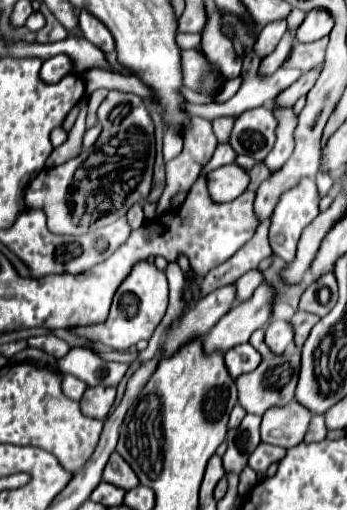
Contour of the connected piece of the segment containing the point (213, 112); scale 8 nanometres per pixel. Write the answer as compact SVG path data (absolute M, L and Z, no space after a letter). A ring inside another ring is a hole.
M251 52L243 58L243 70L241 70L241 88L237 90L237 94L233 98L229 98L225 104L215 104L215 102L209 102L209 104L191 104L187 102L187 110L191 116L201 116L201 118L207 118L207 120L215 120L219 116L239 116L243 110L249 110L249 108L259 108L259 106L269 106L273 102L275 96L281 94L281 90L285 90L291 82L295 82L297 78L301 76L299 70L285 70L285 68L279 68L277 72L265 76L259 72L259 62L257 62L257 54Z

